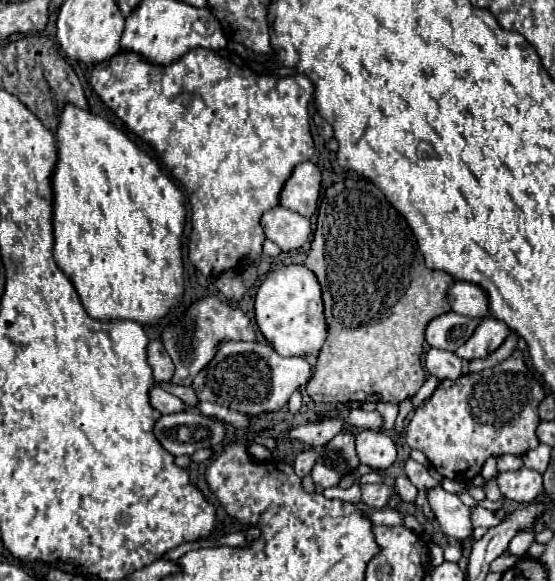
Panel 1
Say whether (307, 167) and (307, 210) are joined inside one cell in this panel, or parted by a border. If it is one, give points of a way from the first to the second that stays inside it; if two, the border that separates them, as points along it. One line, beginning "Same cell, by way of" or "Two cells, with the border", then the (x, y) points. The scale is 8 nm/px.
Same cell, by way of (304, 189)

